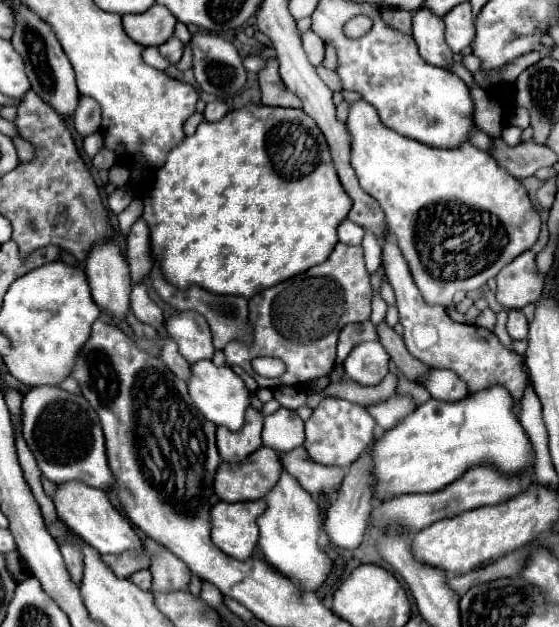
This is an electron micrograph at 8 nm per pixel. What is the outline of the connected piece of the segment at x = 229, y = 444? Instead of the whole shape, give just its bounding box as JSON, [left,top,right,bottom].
[217,406,263,462]

